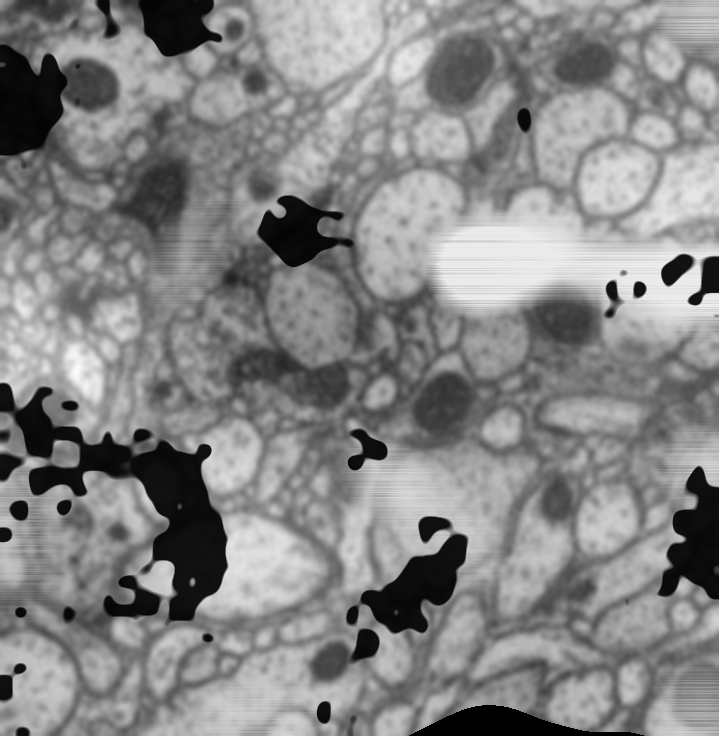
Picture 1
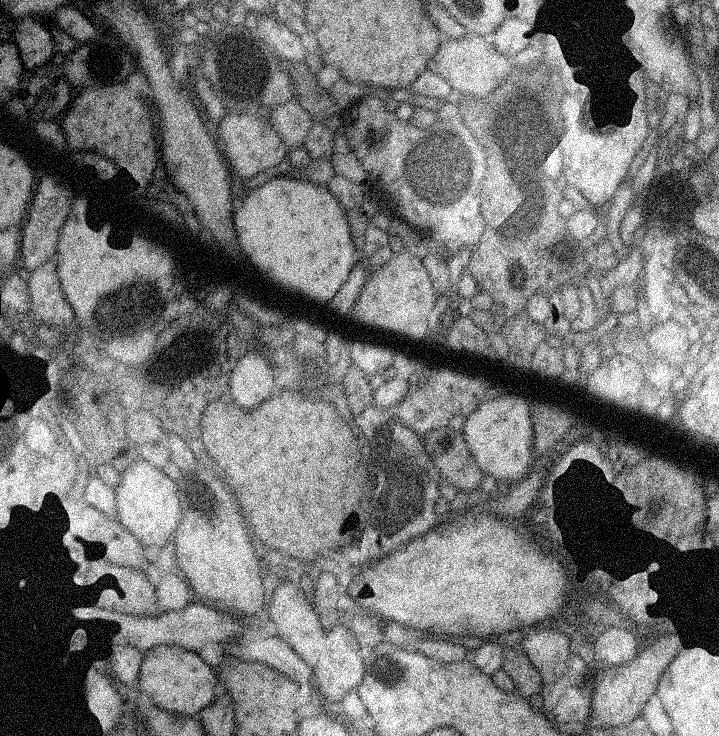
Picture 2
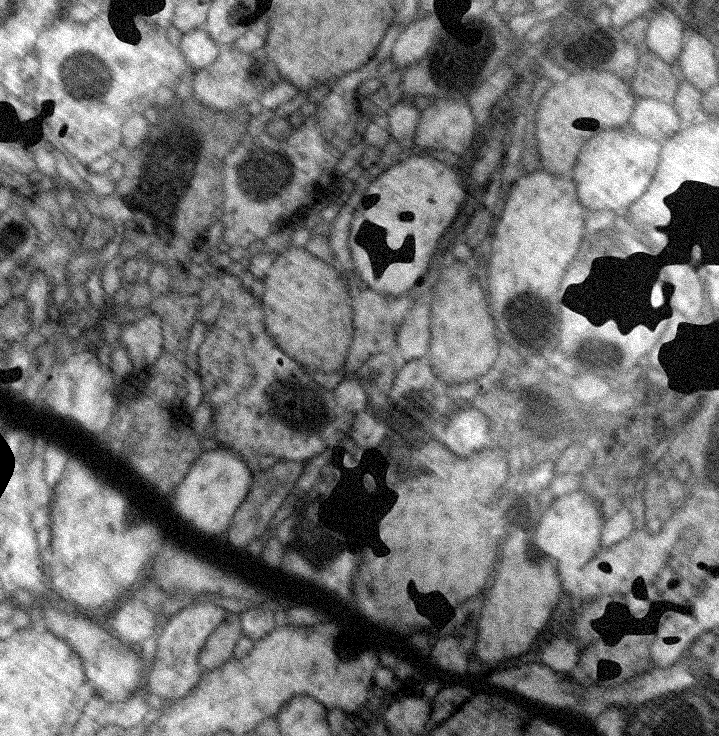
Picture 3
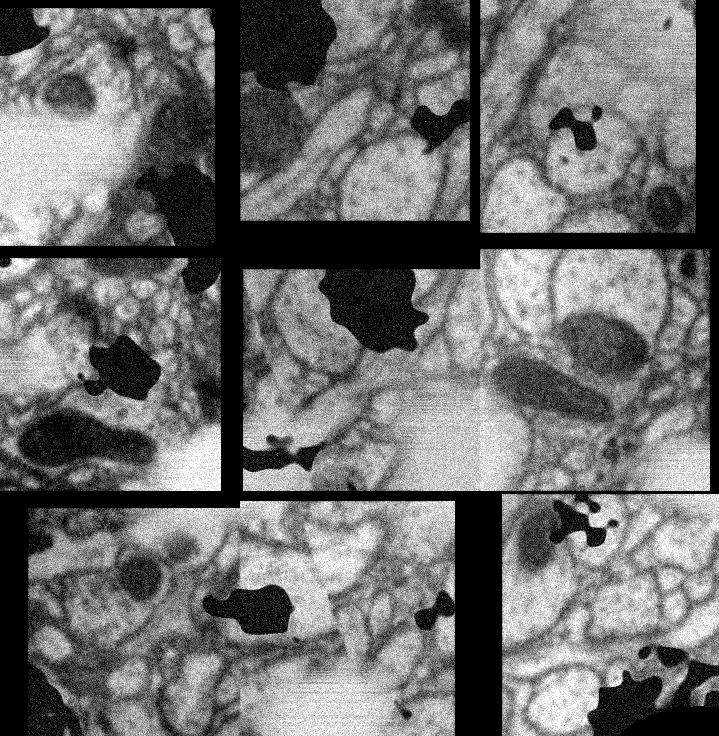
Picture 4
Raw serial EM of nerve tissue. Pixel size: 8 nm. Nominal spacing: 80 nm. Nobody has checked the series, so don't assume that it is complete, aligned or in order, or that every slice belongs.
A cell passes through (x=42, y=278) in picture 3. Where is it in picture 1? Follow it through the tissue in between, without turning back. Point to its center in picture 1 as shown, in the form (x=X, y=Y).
(x=25, y=305)

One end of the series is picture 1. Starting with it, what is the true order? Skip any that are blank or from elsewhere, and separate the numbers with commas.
1, 3, 2, 4

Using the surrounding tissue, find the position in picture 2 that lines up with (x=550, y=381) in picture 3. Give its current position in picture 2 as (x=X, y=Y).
(x=173, y=336)

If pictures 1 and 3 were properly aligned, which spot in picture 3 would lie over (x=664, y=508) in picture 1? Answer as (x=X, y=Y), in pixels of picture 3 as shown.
(x=629, y=516)

